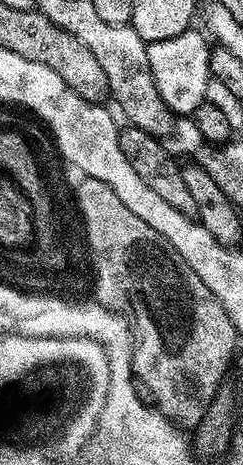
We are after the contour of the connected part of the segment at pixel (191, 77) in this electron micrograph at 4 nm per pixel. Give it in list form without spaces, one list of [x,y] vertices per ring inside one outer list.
[[[197,29],[186,31],[177,37],[165,41],[153,42],[147,46],[150,72],[162,100],[179,117],[192,116],[205,100],[206,89],[210,78],[210,44],[197,32]]]

